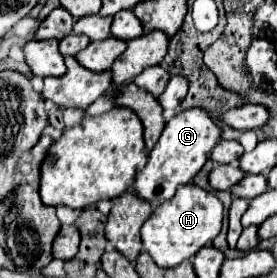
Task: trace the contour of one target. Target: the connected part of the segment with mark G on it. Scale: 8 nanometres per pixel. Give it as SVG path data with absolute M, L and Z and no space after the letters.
M192 108L186 112L176 114L164 128L158 144L152 148L148 156L146 168L136 174L132 190L138 198L150 202L152 206L158 206L166 200L170 200L178 186L192 182L192 178L200 172L200 168L206 164L210 150L220 140L220 128L216 122L208 116L202 108Z

